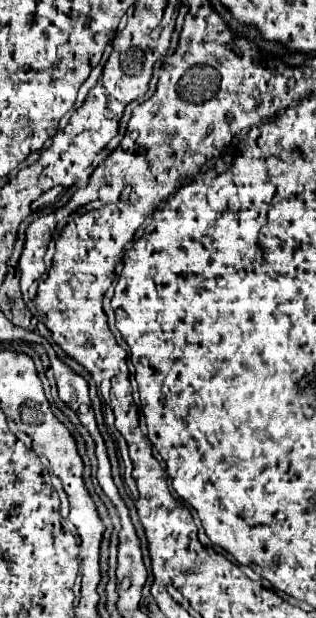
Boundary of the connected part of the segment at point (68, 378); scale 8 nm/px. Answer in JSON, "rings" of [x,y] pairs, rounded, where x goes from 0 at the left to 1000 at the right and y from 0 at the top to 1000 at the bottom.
{"rings":[[[158,571],[155,581],[161,595],[168,595],[174,618],[180,618],[187,644],[231,667],[244,667],[250,654],[282,650],[282,625],[275,625],[275,618],[250,605],[237,605],[225,595],[212,595],[180,578],[177,571]]]}

